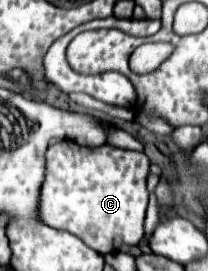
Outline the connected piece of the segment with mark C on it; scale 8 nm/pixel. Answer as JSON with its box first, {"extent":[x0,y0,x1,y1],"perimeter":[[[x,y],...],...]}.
{"extent":[39,140,149,254],"perimeter":[[[59,140],[45,152],[45,182],[39,194],[39,220],[51,228],[67,230],[81,238],[99,254],[119,252],[121,246],[137,246],[143,238],[143,220],[149,192],[145,180],[149,174],[149,158],[143,152],[121,150],[109,144],[99,148],[77,146],[73,140]]]}

